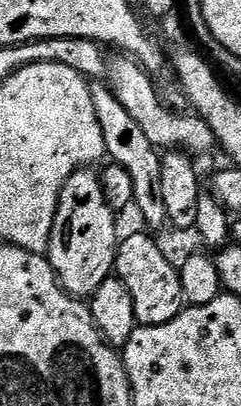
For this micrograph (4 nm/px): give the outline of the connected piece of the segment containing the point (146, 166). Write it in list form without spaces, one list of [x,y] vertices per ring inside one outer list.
[[[95,79],[90,82],[93,95],[93,107],[97,107],[97,119],[101,123],[101,135],[105,135],[107,157],[125,171],[129,171],[129,179],[133,179],[134,208],[152,225],[152,230],[159,229],[168,224],[165,211],[165,199],[161,199],[161,163],[162,156],[157,152],[153,143],[145,136],[145,131],[137,127],[137,122],[121,107],[114,92],[102,80]]]

